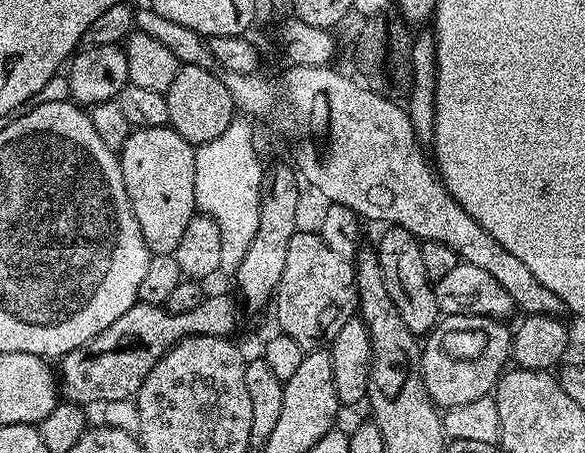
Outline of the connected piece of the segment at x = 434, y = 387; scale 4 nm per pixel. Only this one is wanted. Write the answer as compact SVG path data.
M449 314L441 317L435 328L429 331L421 347L421 369L427 392L435 405L442 410L457 407L458 404L470 403L472 400L487 397L499 381L505 369L505 362L511 357L511 327L505 321L476 317L473 314Z

